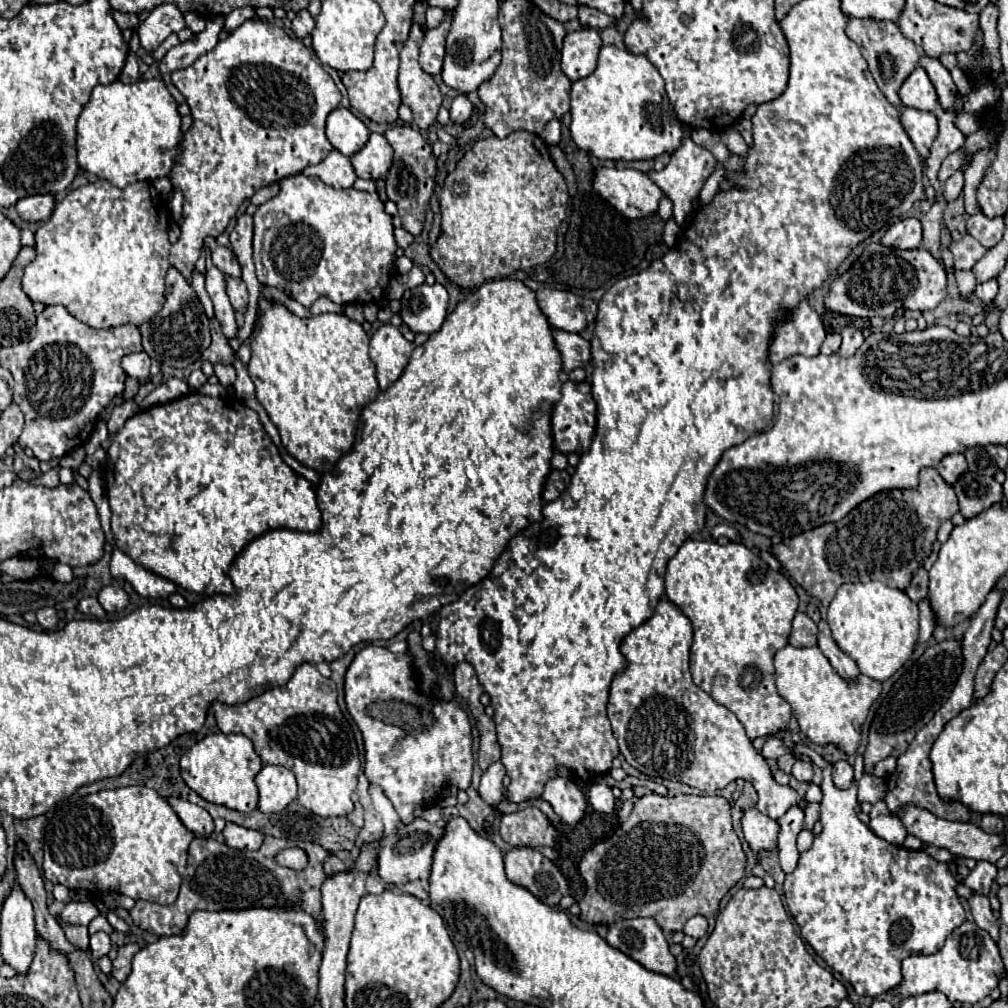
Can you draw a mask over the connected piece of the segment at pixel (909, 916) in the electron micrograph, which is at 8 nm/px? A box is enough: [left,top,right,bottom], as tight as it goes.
[783,750,965,996]

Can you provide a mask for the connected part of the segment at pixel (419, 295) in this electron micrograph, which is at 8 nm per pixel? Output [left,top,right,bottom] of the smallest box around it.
[399,284,449,334]

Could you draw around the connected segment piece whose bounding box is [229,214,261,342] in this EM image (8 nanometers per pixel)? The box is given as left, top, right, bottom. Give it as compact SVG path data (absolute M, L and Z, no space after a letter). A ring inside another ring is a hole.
M241 214L229 236L231 248L243 268L241 280L247 284L247 290L249 290L249 308L245 312L245 324L239 330L241 342L251 334L251 328L255 322L255 312L257 312L257 302L261 296L261 282L255 276L255 266L253 266L253 258L251 258L251 238L253 238L253 218L249 214Z

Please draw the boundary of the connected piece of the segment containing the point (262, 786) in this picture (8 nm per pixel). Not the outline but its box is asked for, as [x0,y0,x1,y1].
[255,764,297,812]

